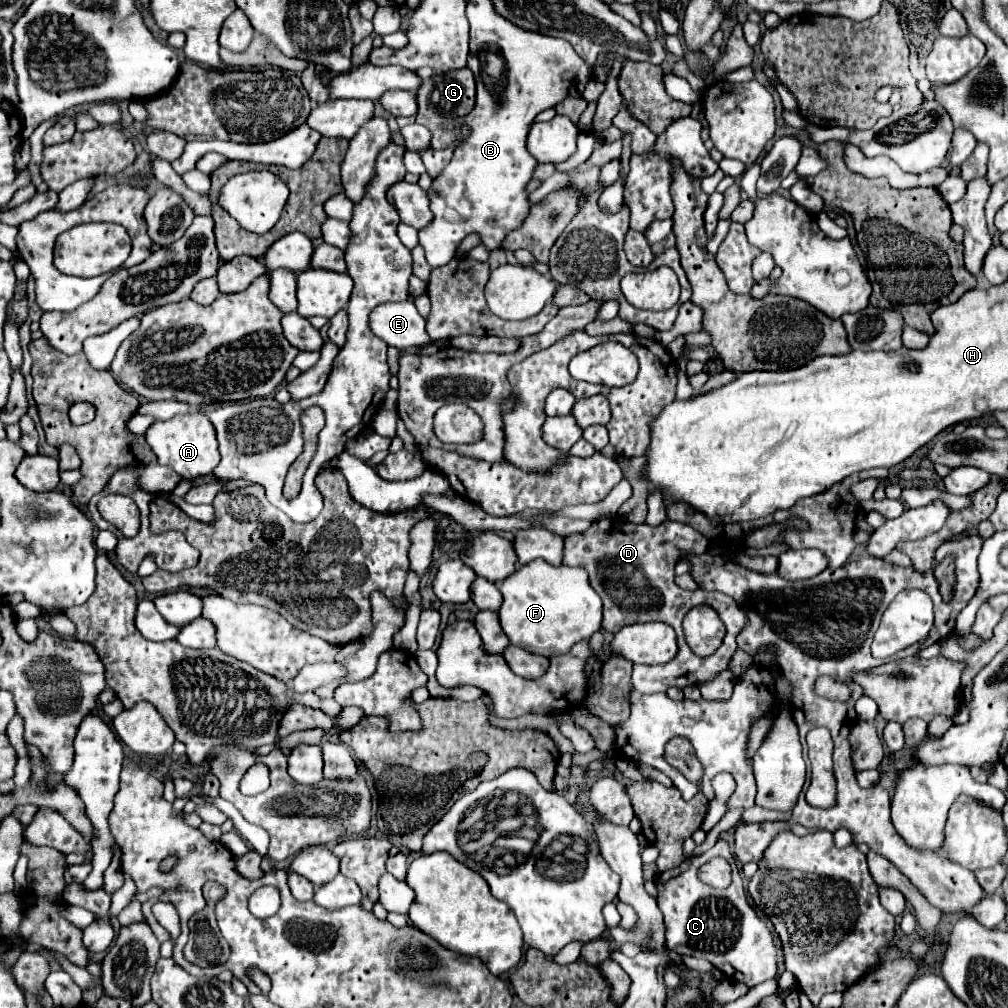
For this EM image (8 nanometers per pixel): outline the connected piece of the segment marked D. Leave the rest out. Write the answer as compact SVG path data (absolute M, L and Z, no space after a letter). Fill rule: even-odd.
M606 516L596 522L586 532L580 532L580 540L564 540L564 564L566 566L580 566L588 572L592 588L604 602L604 620L602 628L610 634L616 634L622 626L640 624L640 622L666 622L678 634L678 654L670 662L670 672L650 672L632 676L634 690L640 694L654 694L666 692L670 686L686 688L692 684L706 682L714 678L718 672L726 670L728 660L736 652L736 634L742 630L746 618L738 604L720 592L708 590L682 590L674 582L674 566L686 552L706 552L708 540L700 532L694 532L688 524L678 524L674 520L664 520L658 526L650 526L646 522L634 524L624 520L622 516ZM706 604L714 608L720 620L726 626L726 636L722 646L718 648L718 656L696 656L684 636L682 620L684 616L700 606Z

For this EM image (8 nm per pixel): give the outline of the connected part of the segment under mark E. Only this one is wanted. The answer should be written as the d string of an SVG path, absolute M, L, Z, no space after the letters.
M408 300L374 308L370 314L370 328L388 346L398 350L424 348L426 344L434 344L426 332L426 320Z

